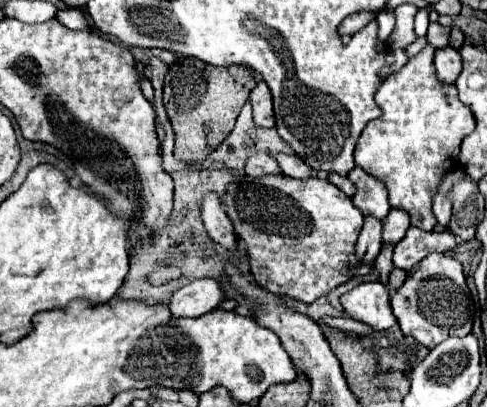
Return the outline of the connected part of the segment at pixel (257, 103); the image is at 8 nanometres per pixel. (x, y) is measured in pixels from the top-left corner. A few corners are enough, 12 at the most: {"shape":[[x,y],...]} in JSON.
{"shape":[[263,81],[251,91],[257,127],[275,127],[271,93]]}

